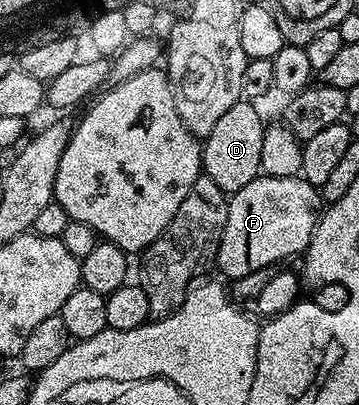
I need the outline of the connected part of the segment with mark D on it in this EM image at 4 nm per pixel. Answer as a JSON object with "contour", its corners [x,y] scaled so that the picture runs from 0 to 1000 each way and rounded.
{"contour":[[[669,242],[657,257],[638,262],[638,272],[627,272],[604,311],[593,311],[593,321],[582,321],[563,348],[563,432],[588,440],[630,479],[649,479],[694,459],[694,449],[727,432],[727,341],[738,296],[721,289],[710,267],[719,264],[702,249]]]}

